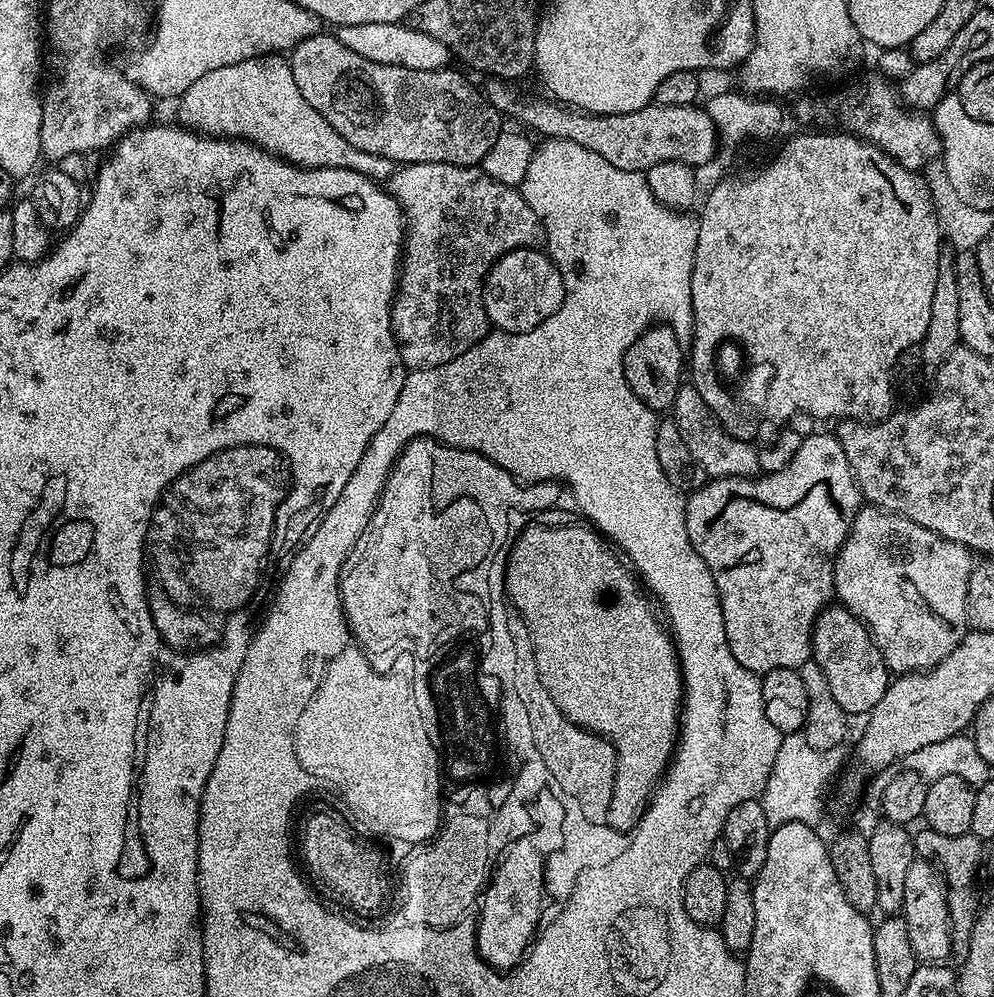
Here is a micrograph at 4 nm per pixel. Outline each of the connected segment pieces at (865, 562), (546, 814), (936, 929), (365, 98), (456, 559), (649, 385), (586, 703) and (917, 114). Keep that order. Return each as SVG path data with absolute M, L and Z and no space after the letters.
M864 506L861 507L859 514L854 518L848 541L842 545L840 553L836 555L836 565L834 566L834 586L836 591L834 596L843 607L850 609L868 627L868 633L878 646L889 673L926 672L928 669L938 666L938 662L945 660L963 642L964 637L970 631L968 627L968 583L970 582L973 567L974 553L965 544L950 542L946 538L934 534L934 530L926 530L926 526L918 526L918 522L914 522L909 516L899 516L896 512L886 512L879 506Z
M547 776L544 779L530 803L537 815L534 834L518 838L507 845L504 857L495 865L478 904L476 951L485 964L501 974L520 967L533 943L531 940L536 927L537 932L541 927L540 911L546 903L545 859L546 854L554 848L552 828L560 828L559 835L564 837L574 833L574 826L580 830L580 826L586 822L586 808L576 803L575 797L565 792L557 781Z
M918 858L906 874L906 898L902 917L909 934L910 946L917 961L925 964L944 964L952 955L952 923L948 909L948 890L936 871L935 863Z
M317 34L306 38L290 49L294 83L298 85L302 98L306 98L306 102L310 102L310 106L314 106L314 110L318 110L318 114L322 114L322 118L326 118L326 122L330 122L330 126L334 126L334 130L338 130L338 134L342 134L342 138L346 138L346 142L350 142L350 146L358 146L358 150L366 150L366 154L378 154L400 166L421 164L422 162L442 162L467 168L483 165L486 154L490 154L490 146L494 146L494 142L498 142L500 137L502 117L499 110L489 102L487 95L481 89L479 92L462 73L452 72L451 67L438 70L406 70L406 66L382 66L382 62L370 62L370 58L362 58L362 54L354 54L354 50L342 46L342 42L338 42L335 34L324 35Z
M415 442L412 443L412 448L404 449L408 452L408 456L404 456L404 460L400 460L400 468L392 468L392 472L388 475L388 481L384 484L384 493L381 494L380 501L376 504L375 510L372 511L372 517L366 530L362 530L358 542L354 542L354 550L350 550L350 554L340 571L340 601L344 603L344 616L348 619L348 629L352 631L352 635L356 637L361 648L372 658L381 655L382 650L388 654L413 652L419 656L428 652L429 649L436 648L436 644L440 644L440 640L453 640L456 633L460 633L463 629L482 630L482 626L486 623L486 620L483 622L462 622L462 618L460 618L460 586L448 586L450 578L462 578L470 568L474 567L466 558L456 554L458 552L456 548L450 548L450 540L456 538L456 534L450 532L450 500L452 500L452 496L458 496L458 494L481 496L481 494L476 494L476 490L480 490L482 487L490 487L492 491L497 490L500 486L496 483L499 474L490 468L487 458L477 452L473 456L468 456L468 452L448 452L448 448L440 448L440 444L416 444Z
M657 323L643 332L624 355L624 373L630 390L634 390L645 406L657 414L667 413L671 409L682 387L680 375L686 372L686 352L680 349L676 332L675 327Z
M536 522L513 539L510 546L512 549L508 554L506 552L506 559L503 561L503 564L505 563L504 588L508 591L509 598L512 599L510 601L511 607L517 608L520 617L528 621L528 636L532 640L532 653L534 654L534 662L538 666L538 678L542 682L542 686L546 686L546 694L550 694L550 698L554 698L554 706L558 706L558 710L562 710L562 714L566 714L566 718L570 718L570 722L574 722L579 728L584 728L596 736L604 737L614 746L616 773L614 774L614 794L610 798L610 806L608 807L608 827L614 829L615 832L631 834L640 825L640 820L644 817L644 812L651 801L652 793L656 791L664 773L667 772L678 743L682 723L684 681L680 674L680 658L676 655L676 645L669 629L663 623L660 625L656 621L656 616L652 613L651 606L648 605L649 597L646 595L641 581L633 575L629 565L613 551L609 541L591 527L555 528L551 522Z
M873 74L864 84L864 89L853 92L836 92L833 96L799 97L796 116L804 124L837 124L837 129L867 140L875 148L890 154L899 164L920 172L941 155L940 136L933 124L933 117L920 110L913 110L903 103L891 79Z

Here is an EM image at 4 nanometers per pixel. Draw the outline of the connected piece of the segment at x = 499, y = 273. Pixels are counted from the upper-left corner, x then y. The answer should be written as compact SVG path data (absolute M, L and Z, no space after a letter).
M538 248L507 252L484 280L483 304L489 323L506 333L526 333L550 318L565 300L565 282L550 256Z

